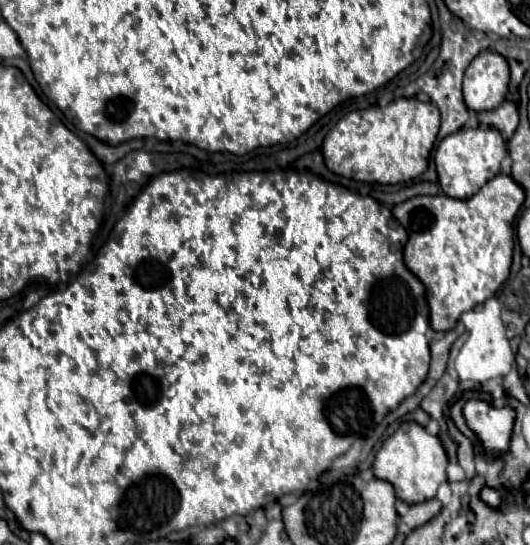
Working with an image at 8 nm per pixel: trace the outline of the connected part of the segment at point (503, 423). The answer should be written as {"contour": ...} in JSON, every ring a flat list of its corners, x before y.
{"contour":[[470,399,464,405,464,419,468,427,478,435,482,441,486,455,496,457,500,451,508,449,508,441,512,437,514,425,514,409,510,407,490,407,486,401]]}

